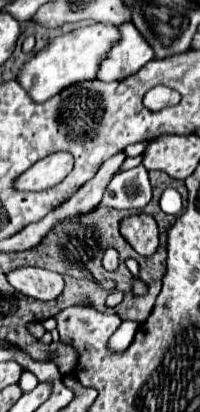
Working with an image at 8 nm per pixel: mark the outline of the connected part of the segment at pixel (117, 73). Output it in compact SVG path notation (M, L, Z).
M122 24L118 26L118 30L122 32L122 40L110 50L108 58L102 62L98 72L98 78L104 82L124 80L136 74L146 62L154 58L150 44L134 28L134 24Z

